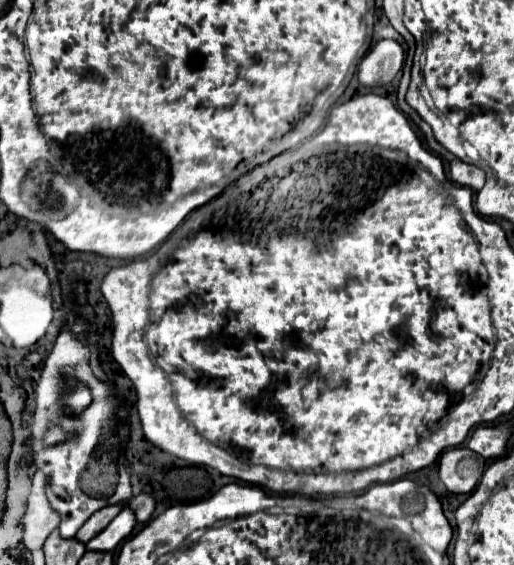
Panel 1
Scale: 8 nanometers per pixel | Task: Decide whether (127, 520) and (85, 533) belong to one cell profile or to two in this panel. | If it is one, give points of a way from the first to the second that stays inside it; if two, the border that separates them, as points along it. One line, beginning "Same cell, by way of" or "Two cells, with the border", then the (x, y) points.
Two cells, with the border (85, 543), (85, 541), (91, 540), (96, 534), (102, 532), (127, 507)

